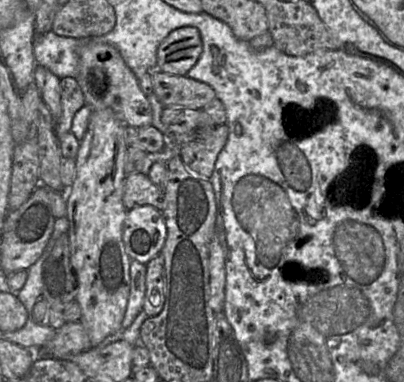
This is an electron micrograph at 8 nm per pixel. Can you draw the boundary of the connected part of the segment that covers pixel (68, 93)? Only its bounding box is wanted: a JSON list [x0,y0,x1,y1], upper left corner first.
[55,77,86,133]

